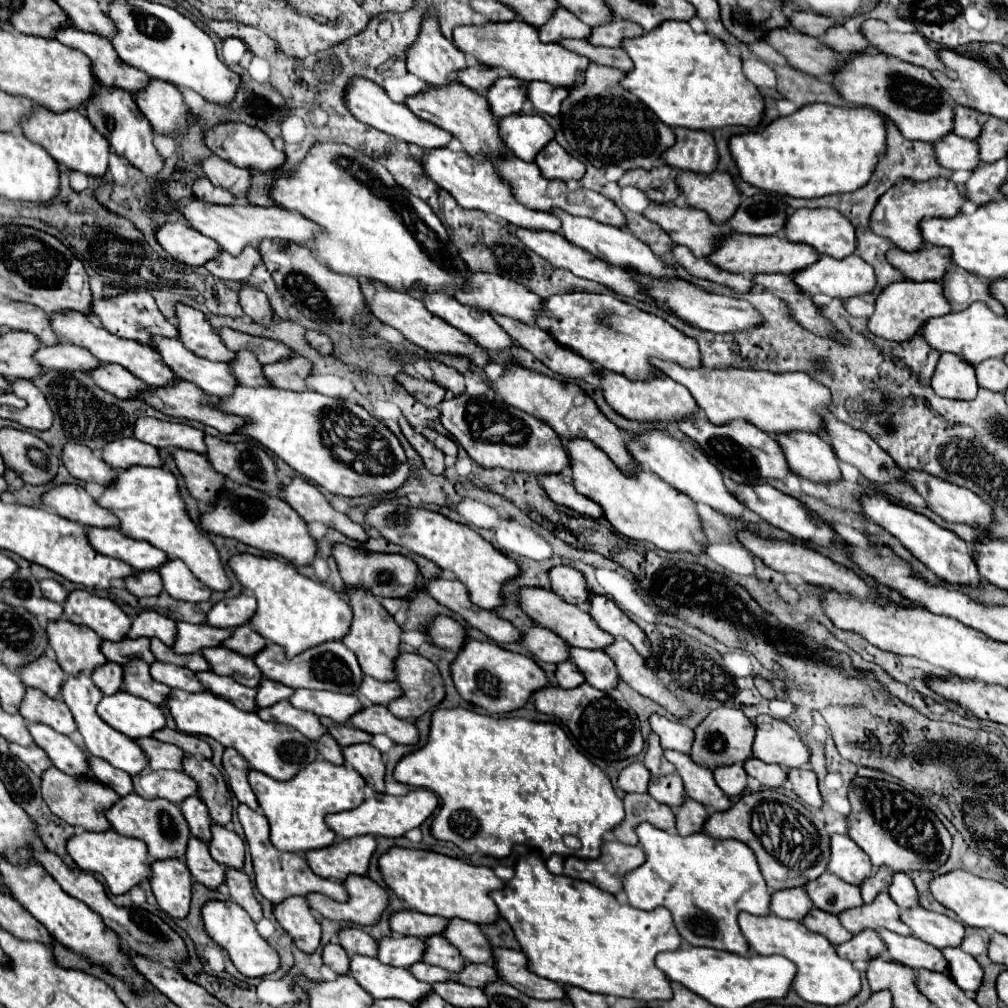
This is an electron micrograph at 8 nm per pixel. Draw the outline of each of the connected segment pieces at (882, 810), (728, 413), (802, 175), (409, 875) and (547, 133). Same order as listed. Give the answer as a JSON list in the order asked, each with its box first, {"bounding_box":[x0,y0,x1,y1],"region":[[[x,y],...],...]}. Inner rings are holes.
[{"bounding_box":[848,777,952,873],"region":[[[856,777],[848,793],[852,813],[848,815],[850,837],[870,857],[874,867],[890,867],[894,873],[936,871],[946,863],[952,837],[940,819],[922,803],[920,797],[896,783]]]},{"bounding_box":[650,359,830,433],"region":[[[650,359],[650,363],[664,375],[672,377],[676,383],[688,387],[700,411],[716,425],[728,423],[732,419],[744,419],[766,433],[788,433],[788,431],[810,431],[820,433],[822,415],[816,411],[820,407],[828,409],[830,391],[822,383],[814,381],[808,373],[770,373],[754,369],[688,369],[678,363],[668,363],[660,359]]]},{"bounding_box":[730,103,886,197],"region":[[[812,103],[800,111],[780,117],[760,133],[734,135],[730,139],[730,153],[746,183],[790,197],[826,197],[832,193],[852,193],[870,181],[882,155],[886,155],[886,121],[880,113],[868,107],[834,107],[826,103]]]},{"bounding_box":[380,847,506,925],"region":[[[392,847],[380,857],[380,871],[386,885],[406,901],[412,911],[438,915],[444,919],[462,919],[476,925],[490,925],[500,919],[490,891],[504,889],[506,883],[488,867],[474,867],[432,851]]]},{"bounding_box":[500,115,554,163],"region":[[[508,115],[500,119],[500,137],[506,143],[506,147],[526,163],[532,163],[540,149],[544,149],[554,139],[554,129],[546,123],[540,115]]]}]

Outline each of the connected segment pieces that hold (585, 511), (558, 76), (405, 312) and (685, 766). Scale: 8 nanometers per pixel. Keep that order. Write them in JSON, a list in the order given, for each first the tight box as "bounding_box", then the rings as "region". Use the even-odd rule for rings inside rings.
[{"bounding_box":[540,471,602,519],"region":[[[562,471],[558,475],[542,475],[540,477],[540,487],[558,505],[564,505],[568,509],[574,509],[576,513],[580,513],[584,517],[592,517],[592,519],[602,517],[600,505],[596,505],[588,497],[576,493],[576,489],[572,485],[570,471]]]},{"bounding_box":[454,21,590,87],"region":[[[500,21],[500,23],[486,23],[482,27],[456,27],[454,43],[460,51],[478,59],[478,63],[488,67],[504,67],[512,77],[522,81],[546,81],[554,87],[576,87],[590,65],[590,59],[568,51],[558,43],[542,43],[538,39],[538,29],[524,23],[524,21]]]},{"bounding_box":[366,281,490,367],"region":[[[376,281],[376,291],[370,299],[366,299],[366,305],[370,309],[372,315],[376,315],[376,319],[380,319],[382,323],[398,329],[410,343],[422,347],[428,353],[450,353],[450,355],[464,355],[472,361],[472,365],[476,367],[484,367],[490,363],[488,355],[462,331],[458,331],[456,327],[448,325],[444,319],[440,319],[438,315],[432,315],[418,297],[408,295],[408,293],[400,293],[394,291],[390,287],[386,287],[384,283]]]},{"bounding_box":[664,751,732,811],"region":[[[664,751],[664,757],[676,767],[676,773],[682,777],[690,799],[712,807],[714,811],[728,811],[732,807],[732,799],[726,797],[724,791],[716,785],[712,771],[696,767],[688,755],[680,755],[678,751]]]}]

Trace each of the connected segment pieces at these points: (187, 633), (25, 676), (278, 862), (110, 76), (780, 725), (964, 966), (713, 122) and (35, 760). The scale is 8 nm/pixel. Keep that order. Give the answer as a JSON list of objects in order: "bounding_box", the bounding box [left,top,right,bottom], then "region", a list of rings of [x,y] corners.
[{"bounding_box":[172,623,232,655],"region":[[[178,623],[178,639],[172,649],[180,655],[192,655],[202,651],[204,647],[220,647],[228,637],[232,637],[232,629]]]},{"bounding_box":[20,655,66,699],"region":[[[44,655],[36,663],[30,663],[28,667],[22,667],[20,679],[24,681],[24,685],[40,689],[48,697],[60,699],[60,687],[66,679],[66,673],[62,671],[62,667],[56,661],[52,661]]]},{"bounding_box":[238,805,348,905],"region":[[[246,805],[238,807],[238,819],[244,827],[246,833],[246,843],[250,847],[250,855],[252,855],[252,863],[254,863],[254,871],[256,871],[256,887],[258,891],[272,903],[278,905],[288,897],[294,895],[308,895],[308,893],[322,893],[334,901],[348,901],[348,891],[344,889],[342,883],[336,883],[332,879],[324,879],[318,877],[310,865],[306,863],[306,859],[302,855],[280,855],[280,851],[274,851],[276,847],[272,847],[270,843],[270,827],[268,827],[268,819],[264,817],[262,811],[252,811]]]},{"bounding_box":[56,25,148,93],"region":[[[66,25],[56,31],[56,39],[68,47],[80,49],[90,59],[92,71],[100,83],[110,87],[120,87],[128,93],[136,93],[146,87],[148,75],[124,63],[104,35],[80,31],[72,25]]]},{"bounding_box":[754,715,810,769],"region":[[[760,715],[756,721],[754,757],[764,763],[776,763],[784,769],[798,769],[810,761],[810,749],[802,743],[796,727],[786,721]]]},{"bounding_box":[942,947,984,993],"region":[[[948,947],[942,953],[950,965],[950,977],[956,981],[956,985],[962,991],[976,993],[980,989],[982,977],[984,977],[984,971],[978,965],[978,961],[972,955],[964,953],[960,947]]]},{"bounding_box":[622,21,764,131],"region":[[[666,21],[660,27],[634,37],[624,39],[626,53],[634,61],[634,69],[626,73],[622,87],[632,91],[644,105],[648,105],[662,123],[668,127],[688,127],[688,129],[704,129],[714,131],[728,125],[744,125],[744,127],[758,127],[764,117],[764,97],[752,85],[746,75],[742,73],[742,59],[738,55],[732,55],[728,47],[708,35],[696,35],[692,27],[684,21]]]},{"bounding_box":[10,743,52,775],"region":[[[10,743],[10,751],[20,757],[36,775],[42,775],[52,763],[48,759],[48,755],[38,747],[38,745],[32,745],[32,747],[20,747],[16,743]]]}]

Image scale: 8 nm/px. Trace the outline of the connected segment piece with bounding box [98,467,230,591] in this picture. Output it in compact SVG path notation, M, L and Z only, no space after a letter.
M130 467L128 471L118 471L118 479L104 489L98 503L110 509L120 519L120 531L132 539L148 541L150 545L162 549L170 559L182 559L188 569L212 591L228 591L230 579L222 567L218 549L208 539L208 535L190 519L186 503L180 497L176 477L164 467Z

